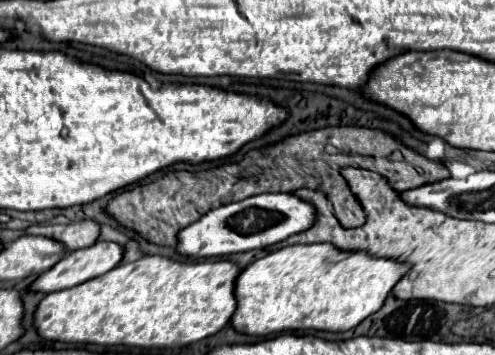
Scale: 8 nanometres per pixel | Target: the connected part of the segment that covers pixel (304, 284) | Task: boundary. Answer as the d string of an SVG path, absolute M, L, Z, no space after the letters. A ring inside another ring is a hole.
M328 242L284 246L244 268L236 284L236 298L240 300L240 308L236 308L236 316L232 316L232 326L238 332L246 332L254 336L268 336L286 330L302 330L302 328L344 332L358 326L370 314L378 312L390 298L394 286L410 270L412 264L396 262L392 258L378 258L366 250L340 250Z

